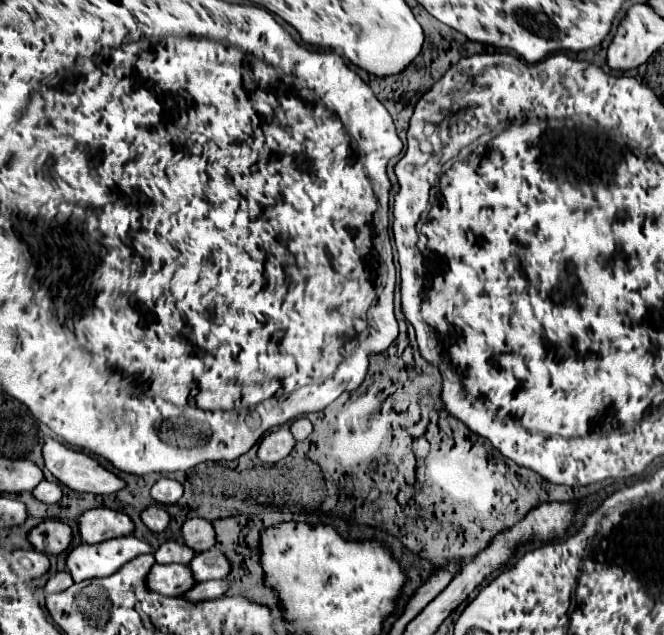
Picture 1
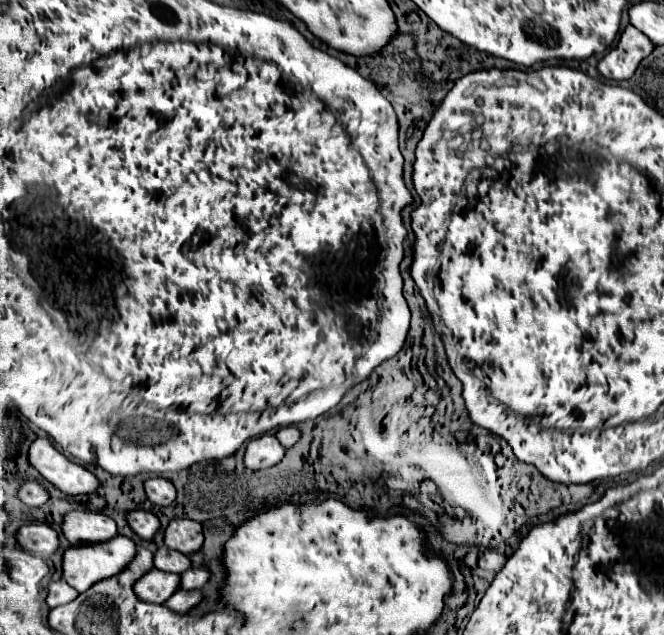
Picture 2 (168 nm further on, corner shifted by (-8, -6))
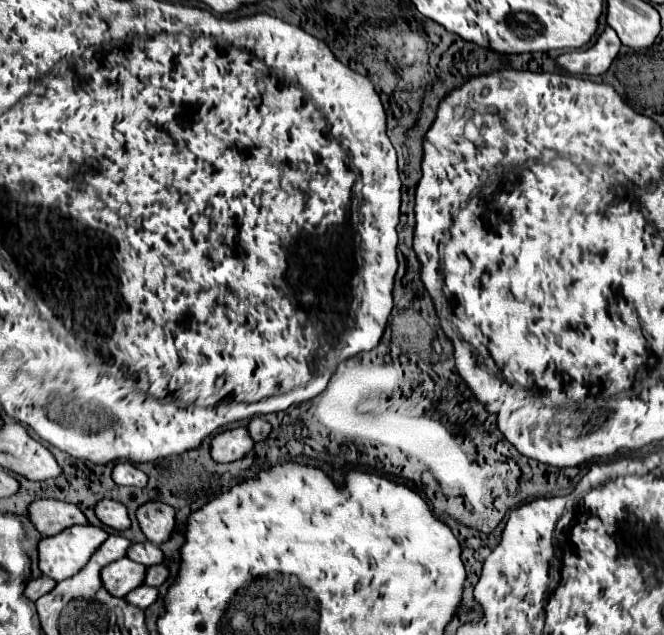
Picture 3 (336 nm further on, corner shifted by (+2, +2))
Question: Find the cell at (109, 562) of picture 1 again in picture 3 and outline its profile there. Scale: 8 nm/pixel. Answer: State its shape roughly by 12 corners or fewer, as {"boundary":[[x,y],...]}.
{"boundary":[[76,525],[38,543],[40,569],[54,581],[86,567],[108,533]]}

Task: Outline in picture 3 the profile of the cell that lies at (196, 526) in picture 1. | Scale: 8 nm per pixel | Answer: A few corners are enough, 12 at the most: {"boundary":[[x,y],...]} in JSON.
{"boundary":[[160,501],[138,507],[142,533],[156,545],[170,539],[176,511]]}

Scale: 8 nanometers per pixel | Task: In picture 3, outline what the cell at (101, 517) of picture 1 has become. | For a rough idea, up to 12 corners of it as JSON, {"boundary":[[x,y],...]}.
{"boundary":[[40,499],[30,519],[44,535],[88,525],[78,505]]}

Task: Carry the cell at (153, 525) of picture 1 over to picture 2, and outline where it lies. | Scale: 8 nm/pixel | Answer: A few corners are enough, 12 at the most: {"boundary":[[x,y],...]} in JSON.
{"boundary":[[144,509],[128,511],[130,529],[142,539],[158,531],[158,517]]}

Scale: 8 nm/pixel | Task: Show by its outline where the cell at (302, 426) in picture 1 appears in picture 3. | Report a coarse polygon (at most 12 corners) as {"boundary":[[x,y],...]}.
{"boundary":[[260,417],[248,423],[254,441],[264,441],[272,425]]}

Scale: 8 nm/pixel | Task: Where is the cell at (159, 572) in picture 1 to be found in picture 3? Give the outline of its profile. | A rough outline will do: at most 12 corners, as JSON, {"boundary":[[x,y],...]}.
{"boundary":[[122,557],[102,569],[114,597],[144,585],[146,565]]}

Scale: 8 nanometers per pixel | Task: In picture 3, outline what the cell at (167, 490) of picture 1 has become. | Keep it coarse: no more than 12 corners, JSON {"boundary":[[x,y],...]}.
{"boundary":[[118,463],[112,479],[118,485],[148,485],[148,475],[134,463]]}

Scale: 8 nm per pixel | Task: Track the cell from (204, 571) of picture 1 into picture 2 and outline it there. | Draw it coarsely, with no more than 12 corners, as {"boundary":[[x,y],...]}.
{"boundary":[[188,569],[180,575],[180,589],[200,589],[208,581],[206,569]]}

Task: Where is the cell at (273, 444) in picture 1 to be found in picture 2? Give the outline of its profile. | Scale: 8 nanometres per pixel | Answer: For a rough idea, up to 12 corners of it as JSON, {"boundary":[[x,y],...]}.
{"boundary":[[274,435],[248,441],[244,465],[252,471],[268,469],[286,449]]}

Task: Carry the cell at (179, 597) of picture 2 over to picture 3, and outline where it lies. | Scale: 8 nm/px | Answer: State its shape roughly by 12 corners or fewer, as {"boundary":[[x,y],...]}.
{"boundary":[[156,587],[134,589],[128,603],[146,609],[160,597]]}

